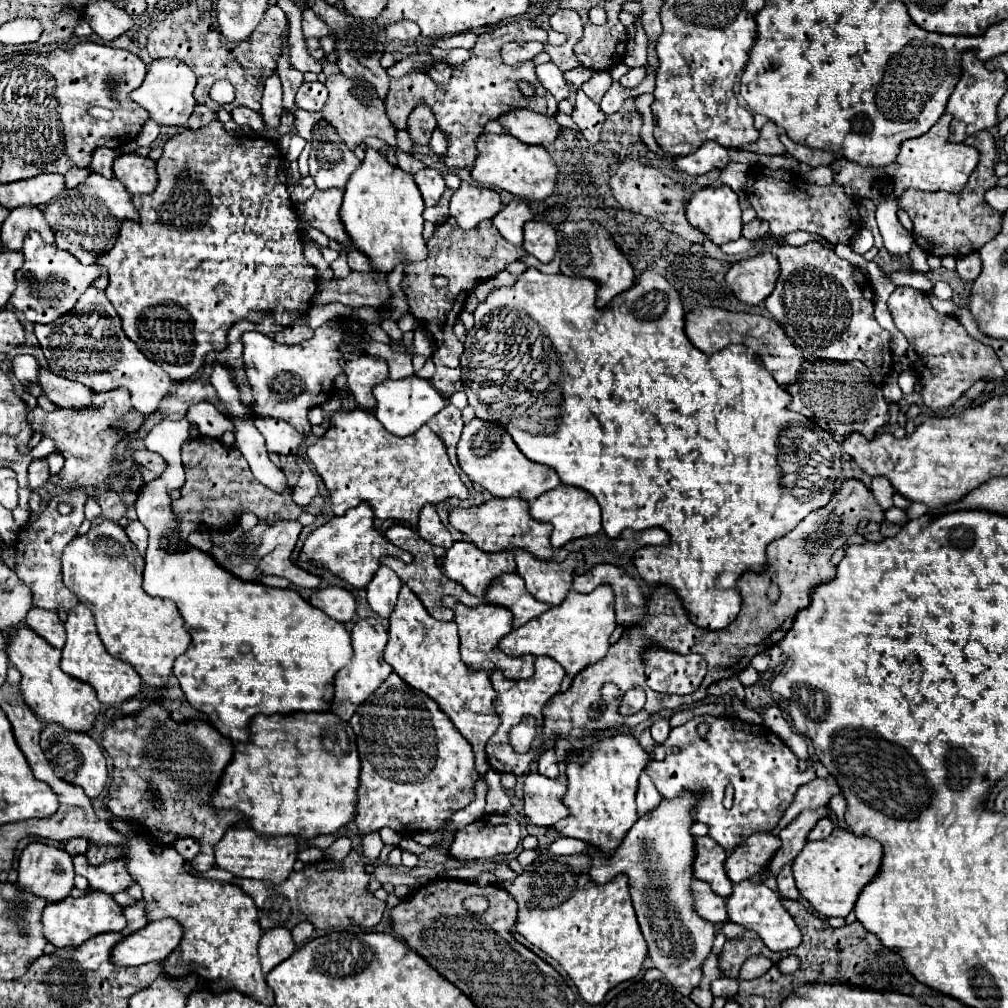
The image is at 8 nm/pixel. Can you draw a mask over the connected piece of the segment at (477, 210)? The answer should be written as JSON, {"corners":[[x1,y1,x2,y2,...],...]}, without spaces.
{"corners":[[467,181,455,189,451,197,451,217,463,229,473,229,477,223,491,219,501,209,501,197,497,191,487,187,473,187]]}

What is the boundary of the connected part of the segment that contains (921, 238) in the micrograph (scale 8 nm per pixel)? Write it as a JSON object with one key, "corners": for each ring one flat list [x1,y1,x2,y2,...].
{"corners":[[979,131,963,141,965,145,977,147,979,151,979,165,971,173,967,185,959,193,919,193,915,189,903,191,897,199,897,207,903,209,911,221,913,221,913,237,915,243,931,253,931,255,953,255,953,257,963,257,969,253,979,251,987,241,991,241,1001,227,1001,213,989,207,985,201,985,193,997,185,997,175,995,175,995,163,997,163,997,145,995,137,989,131]]}

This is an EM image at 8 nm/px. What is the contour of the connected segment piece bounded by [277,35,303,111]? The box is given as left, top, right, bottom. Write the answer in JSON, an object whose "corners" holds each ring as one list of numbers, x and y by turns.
{"corners":[[287,35,283,39,283,53,281,53,279,61,277,61,277,75,281,77,281,83,283,83,283,109,293,111,295,109,297,89,303,83,303,73,289,65,289,59,287,59]]}

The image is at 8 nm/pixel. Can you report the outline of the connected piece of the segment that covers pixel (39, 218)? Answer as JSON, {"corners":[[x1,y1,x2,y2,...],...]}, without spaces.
{"corners":[[17,207,11,211,11,215,5,219,1,227,1,241,3,247,9,251,21,251,23,237,27,231,37,231,45,243,53,243,53,231,49,223,43,217,43,211,37,207]]}

